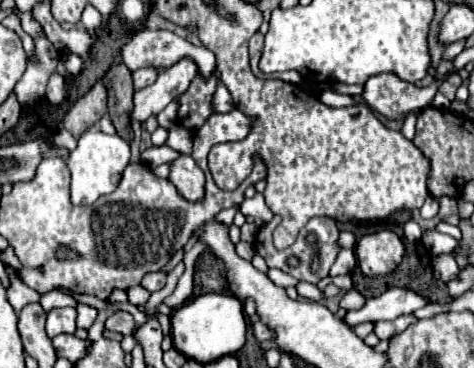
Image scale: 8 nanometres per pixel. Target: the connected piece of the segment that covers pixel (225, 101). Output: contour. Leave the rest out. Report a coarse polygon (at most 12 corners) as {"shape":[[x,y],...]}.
{"shape":[[221,82],[213,96],[215,112],[233,110],[231,94]]}

